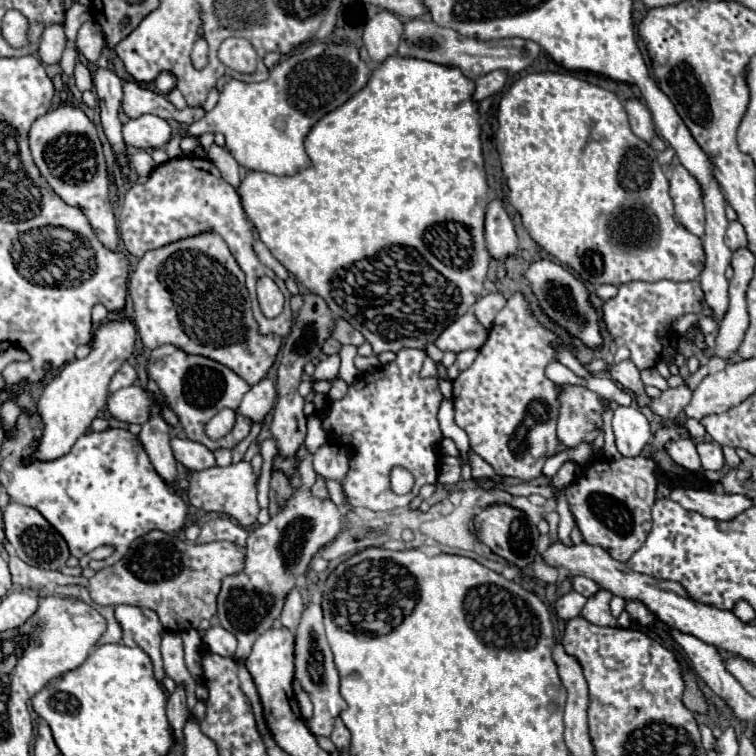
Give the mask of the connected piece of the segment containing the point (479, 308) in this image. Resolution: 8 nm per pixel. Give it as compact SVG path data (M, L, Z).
M500 292L494 294L486 294L482 298L478 298L478 302L474 304L474 314L476 318L482 322L482 326L490 328L496 314L506 306L506 298Z

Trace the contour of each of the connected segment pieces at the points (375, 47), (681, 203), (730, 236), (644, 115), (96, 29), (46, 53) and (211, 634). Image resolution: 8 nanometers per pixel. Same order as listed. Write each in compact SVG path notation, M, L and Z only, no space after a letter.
M378 12L364 28L364 46L372 62L384 62L396 54L402 38L402 22L392 12Z
M672 166L668 172L670 196L676 208L676 220L694 236L704 236L704 210L702 210L702 190L694 176L682 166Z
M732 222L728 226L728 232L726 232L726 246L736 252L738 248L746 248L748 246L748 238L746 238L746 232L744 232L744 226L740 222Z
M626 100L624 102L624 108L628 112L628 120L630 120L630 126L632 126L632 132L642 138L644 142L652 142L656 130L654 130L654 124L652 124L652 114L650 110L640 102L640 100Z
M86 20L76 36L76 48L78 52L88 60L88 62L96 62L102 54L104 48L104 38L102 38L102 30L94 20Z
M48 26L42 34L40 40L40 60L44 64L58 64L62 58L66 46L66 36L64 36L64 28L62 26Z
M214 626L214 628L208 628L208 630L206 630L204 646L206 646L210 652L218 654L218 656L234 658L236 638L234 638L234 634L230 634L228 630L222 630L222 626Z

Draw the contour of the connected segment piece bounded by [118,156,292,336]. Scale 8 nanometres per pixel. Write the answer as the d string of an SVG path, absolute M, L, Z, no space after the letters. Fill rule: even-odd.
M182 156L182 158L174 158L166 164L160 164L148 176L148 180L144 184L134 184L128 190L124 204L118 212L120 238L126 246L126 250L138 258L142 254L146 254L148 250L166 246L166 244L176 242L176 240L186 238L186 236L200 234L202 230L218 230L218 234L222 234L222 238L226 240L232 256L240 264L240 270L246 276L246 288L248 288L250 298L252 298L254 318L260 324L260 334L286 336L290 332L290 326L292 326L290 292L288 292L284 280L280 280L268 266L264 266L256 258L256 254L252 250L252 224L246 218L240 196L228 182L222 180L220 172L216 170L216 166L212 162L208 162L204 158ZM262 276L272 278L278 284L278 288L282 290L282 294L286 296L286 304L284 304L282 314L272 318L272 320L260 312L260 306L256 302L256 282Z

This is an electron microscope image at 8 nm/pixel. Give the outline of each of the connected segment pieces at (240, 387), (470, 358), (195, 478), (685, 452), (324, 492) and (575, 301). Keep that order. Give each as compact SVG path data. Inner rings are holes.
M160 346L148 354L146 370L148 370L148 376L160 386L164 398L170 402L172 410L180 418L180 426L182 426L182 432L186 438L196 440L210 450L216 450L216 448L234 448L242 438L248 436L250 420L240 414L236 414L236 424L224 438L210 440L204 432L206 422L212 416L216 416L222 408L232 408L234 412L238 412L242 396L250 390L250 386L238 374L234 374L230 368L226 368L210 358L190 356L182 350L178 350L176 346Z
M464 350L464 352L460 352L458 356L456 356L456 362L448 368L448 378L450 380L454 380L460 372L464 372L466 368L470 368L472 366L472 362L474 362L474 358L476 358L476 350Z
M242 460L238 464L230 464L226 468L212 466L200 472L190 472L190 488L188 488L188 498L190 504L196 508L202 508L206 512L218 512L218 514L228 514L232 516L242 528L248 528L256 522L256 516L260 512L260 506L256 502L256 474L250 466L250 462Z
M680 438L680 440L672 440L668 446L666 446L670 458L680 464L682 468L686 470L692 470L692 472L698 472L702 468L700 464L700 458L698 458L698 452L696 452L696 444L688 438Z
M318 476L310 492L312 492L312 496L316 496L316 498L320 498L320 500L328 500L328 488L326 488L326 478L324 478L324 476Z
M536 260L534 264L530 264L526 278L532 284L538 304L554 322L564 326L572 336L580 338L590 348L598 348L602 344L602 334L598 328L598 314L588 302L586 286L572 272L568 272L564 266L550 262L550 260Z

